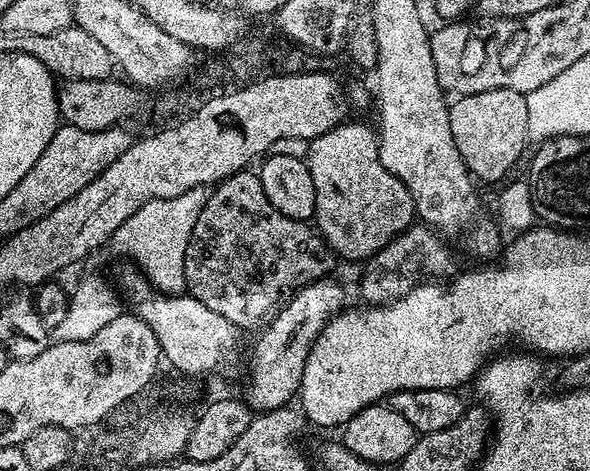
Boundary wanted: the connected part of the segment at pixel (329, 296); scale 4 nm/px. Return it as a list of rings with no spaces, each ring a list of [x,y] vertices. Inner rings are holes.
[[[331,279],[315,280],[300,288],[258,333],[260,336],[256,338],[255,349],[251,352],[251,377],[247,380],[245,397],[245,403],[252,413],[262,414],[286,408],[296,399],[311,343],[319,337],[327,321],[345,304],[342,286]]]

